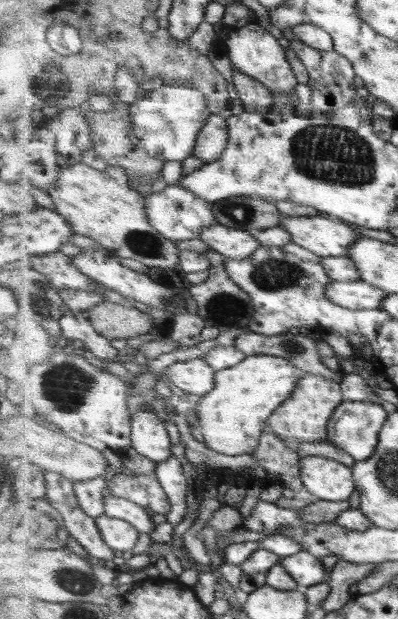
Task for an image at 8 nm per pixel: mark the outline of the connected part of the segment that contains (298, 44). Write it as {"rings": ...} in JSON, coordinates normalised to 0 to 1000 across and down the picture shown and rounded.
{"rings":[[[754,63],[729,66],[736,81],[749,87],[771,110],[776,139],[784,145],[784,168],[794,181],[839,183],[847,178],[879,171],[899,155],[889,102],[857,84],[799,81]]]}

